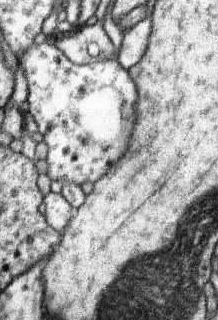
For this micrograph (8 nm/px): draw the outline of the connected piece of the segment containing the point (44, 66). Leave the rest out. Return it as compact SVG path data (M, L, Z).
M49 40L42 44L32 43L16 55L19 67L25 74L28 94L28 114L34 117L38 132L42 134L47 155L44 160L50 180L66 184L95 183L126 150L132 136L134 108L138 93L134 80L117 60L96 61L77 65L62 54Z

